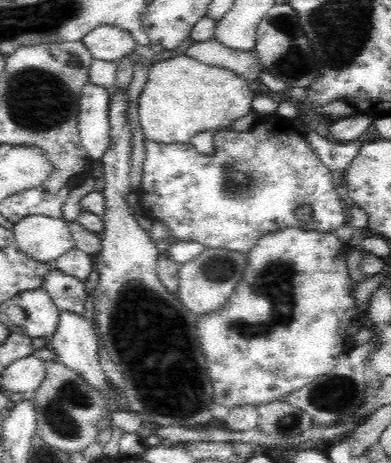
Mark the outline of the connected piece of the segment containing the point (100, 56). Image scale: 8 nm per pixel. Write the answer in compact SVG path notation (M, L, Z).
M115 26L92 29L81 40L95 60L118 61L136 49L137 41L128 30Z

